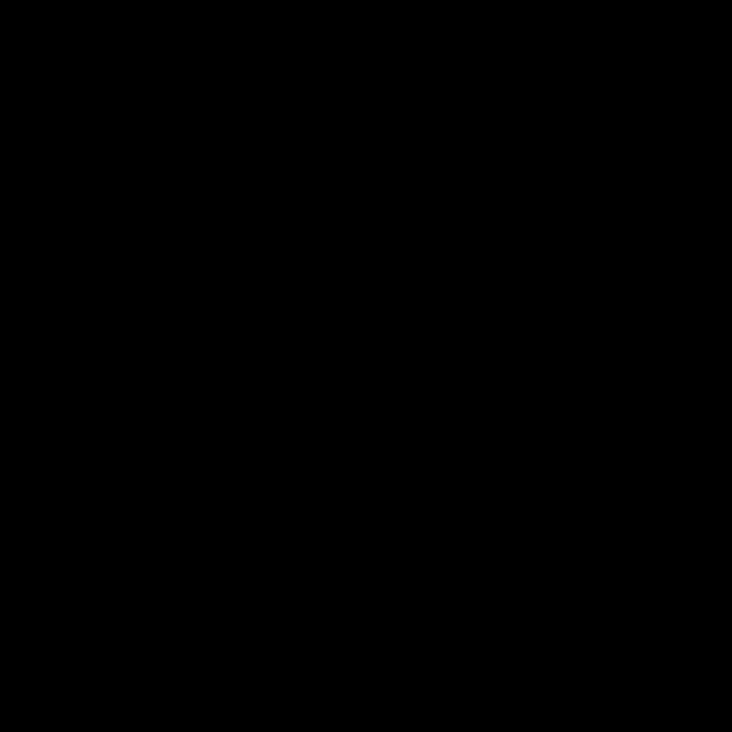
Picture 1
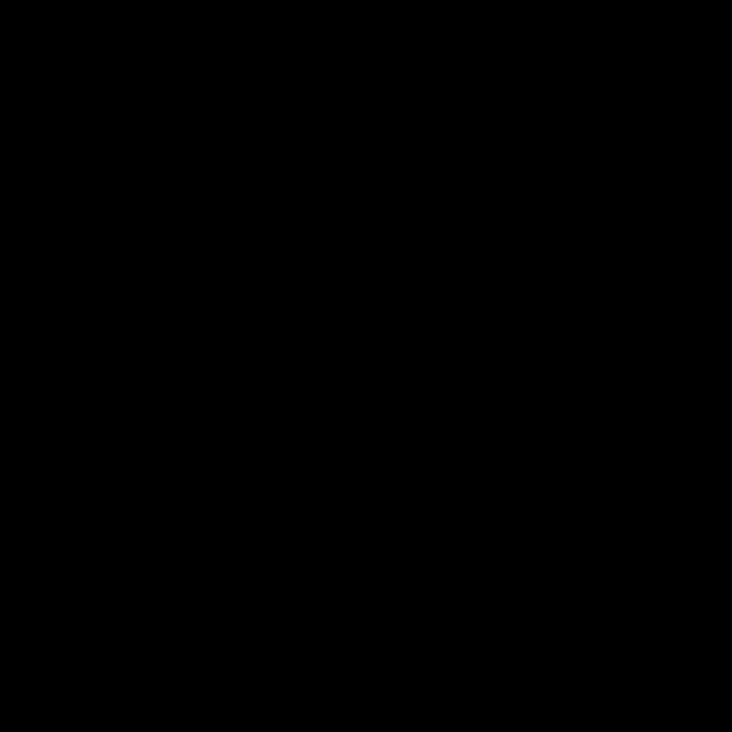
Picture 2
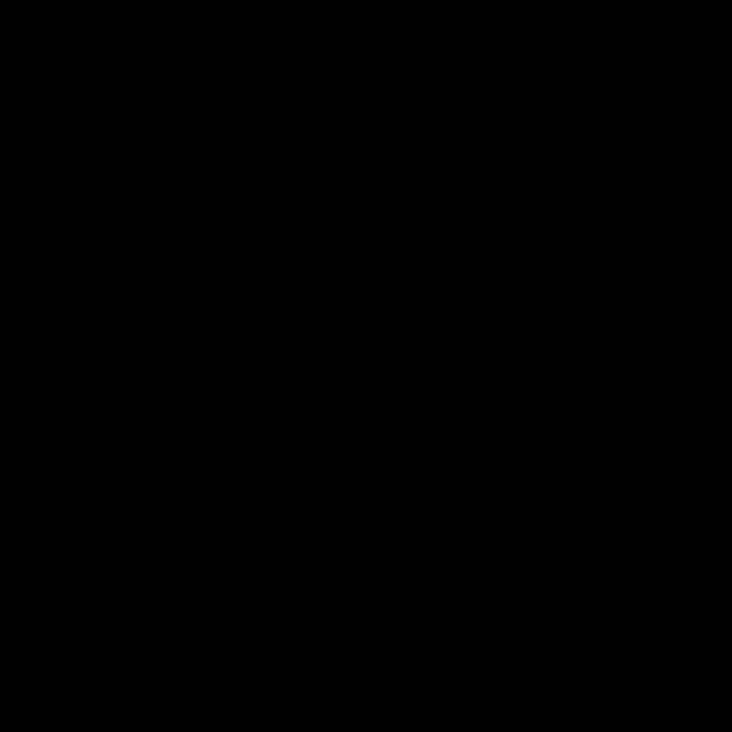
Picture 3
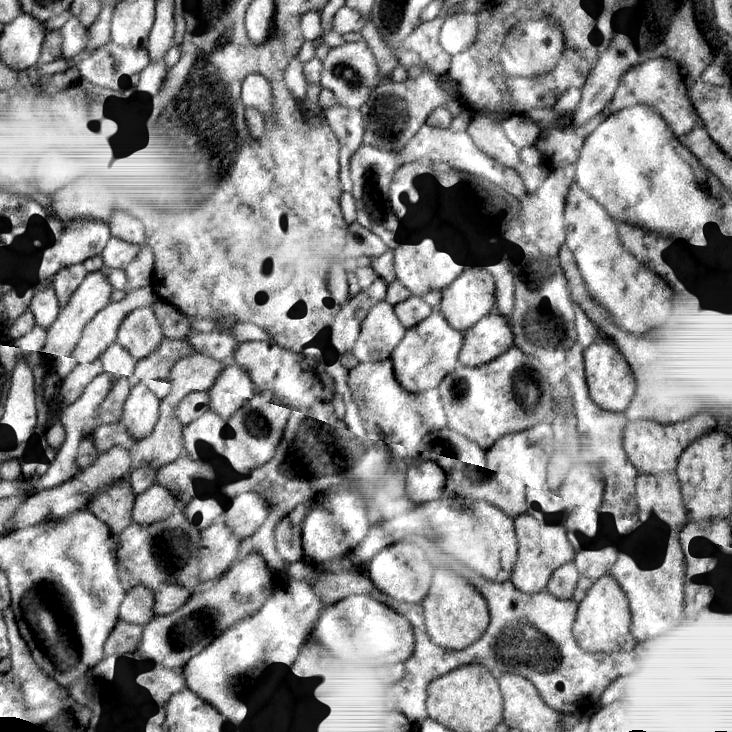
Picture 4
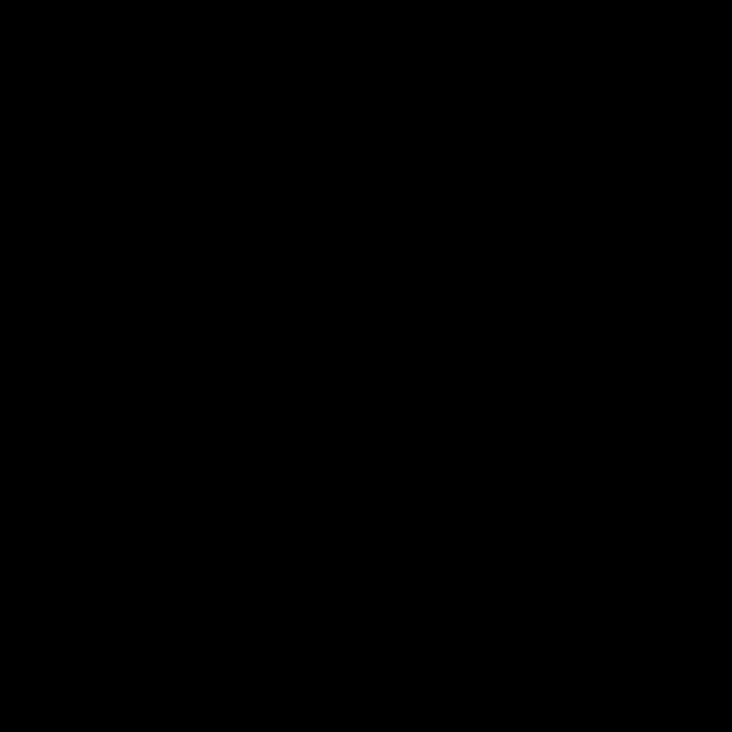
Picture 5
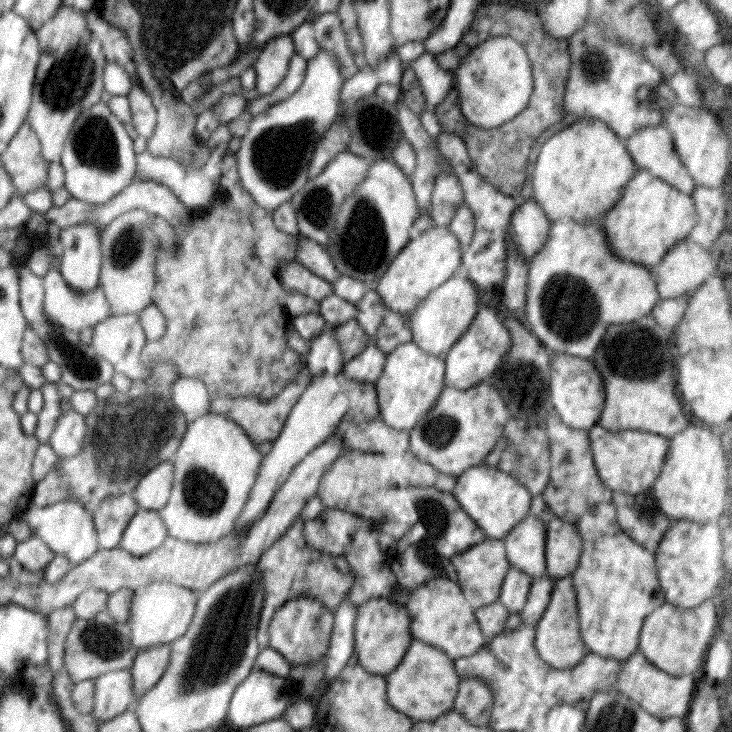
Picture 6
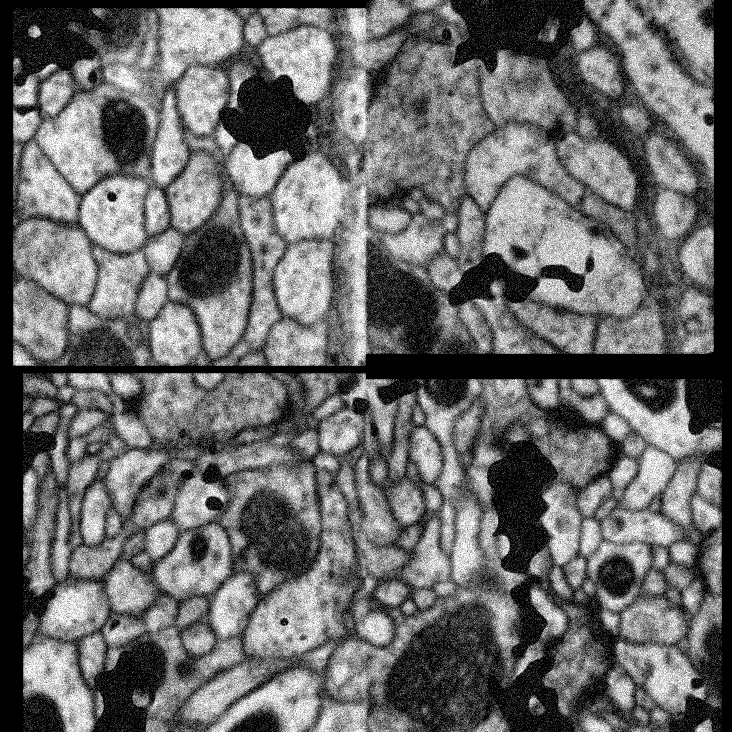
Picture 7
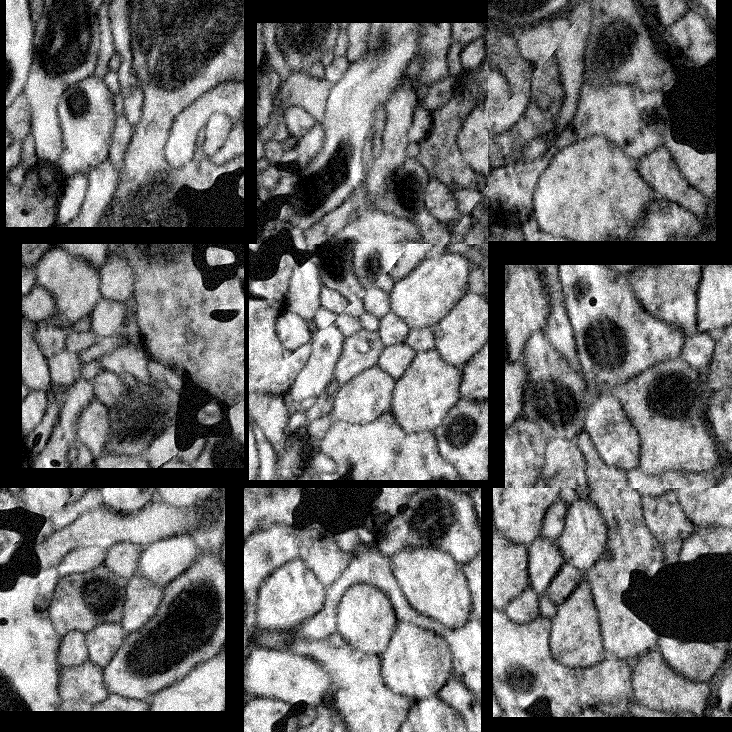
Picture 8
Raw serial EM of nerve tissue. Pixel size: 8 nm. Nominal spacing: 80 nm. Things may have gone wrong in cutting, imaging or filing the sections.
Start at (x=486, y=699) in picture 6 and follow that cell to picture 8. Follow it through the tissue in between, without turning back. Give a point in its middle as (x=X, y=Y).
(x=453, y=693)

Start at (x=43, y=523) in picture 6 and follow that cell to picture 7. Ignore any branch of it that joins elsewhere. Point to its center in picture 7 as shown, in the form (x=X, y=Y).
(x=97, y=503)

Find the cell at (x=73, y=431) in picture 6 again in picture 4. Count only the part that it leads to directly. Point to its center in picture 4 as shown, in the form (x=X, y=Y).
(x=117, y=363)

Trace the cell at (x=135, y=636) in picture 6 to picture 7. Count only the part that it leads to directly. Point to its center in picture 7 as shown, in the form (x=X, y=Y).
(x=230, y=609)

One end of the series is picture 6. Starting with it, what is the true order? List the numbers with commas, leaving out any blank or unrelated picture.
6, 8, 4, 7

